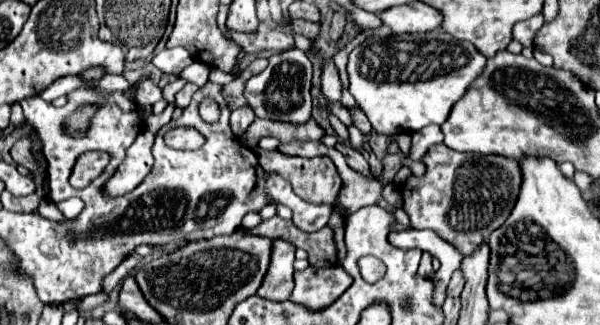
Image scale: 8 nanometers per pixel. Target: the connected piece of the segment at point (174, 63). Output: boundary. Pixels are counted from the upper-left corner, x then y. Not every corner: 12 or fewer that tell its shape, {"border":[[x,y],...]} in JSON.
{"border":[[184,47],[162,49],[152,63],[168,75],[180,75],[192,63]]}

